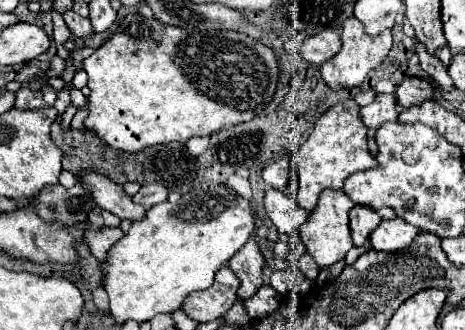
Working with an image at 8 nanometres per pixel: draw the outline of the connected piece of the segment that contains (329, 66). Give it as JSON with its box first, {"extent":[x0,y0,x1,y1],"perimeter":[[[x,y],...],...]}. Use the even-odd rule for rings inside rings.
{"extent":[321,17,391,91],"perimeter":[[[355,17],[345,21],[345,25],[341,29],[341,41],[343,41],[341,51],[333,59],[329,59],[329,61],[325,61],[321,65],[321,77],[327,83],[327,87],[333,89],[333,91],[359,87],[365,81],[367,73],[377,69],[385,61],[387,53],[391,51],[391,31],[385,31],[385,33],[377,35],[377,37],[369,37],[365,33],[363,25]]]}

